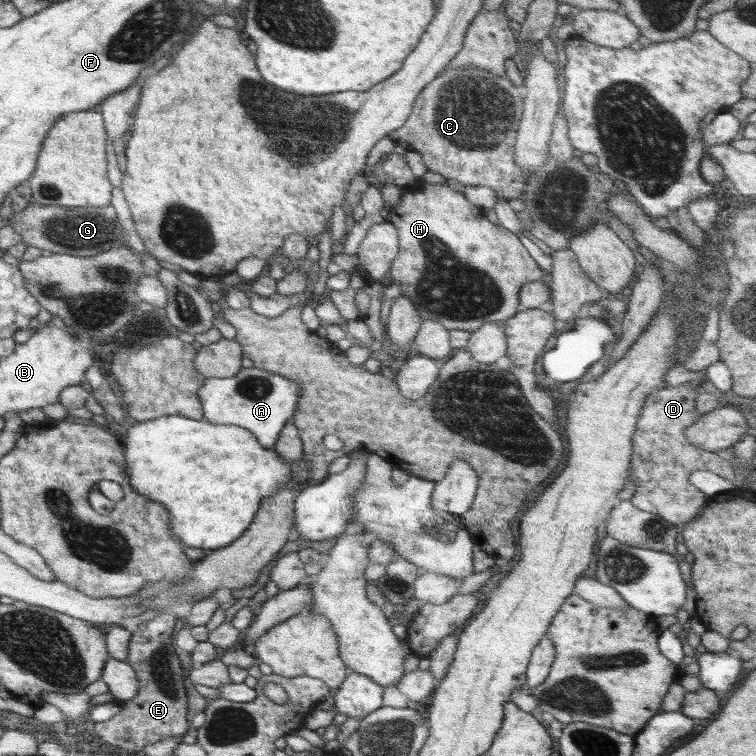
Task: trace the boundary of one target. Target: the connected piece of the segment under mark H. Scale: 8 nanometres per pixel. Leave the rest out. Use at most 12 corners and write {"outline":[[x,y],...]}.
{"outline":[[448,185],[387,208],[392,284],[472,332],[547,274]]}

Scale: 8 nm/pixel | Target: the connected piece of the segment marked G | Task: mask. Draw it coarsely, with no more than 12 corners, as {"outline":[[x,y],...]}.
{"outline":[[31,203],[9,220],[27,245],[96,256],[123,244],[114,208]]}

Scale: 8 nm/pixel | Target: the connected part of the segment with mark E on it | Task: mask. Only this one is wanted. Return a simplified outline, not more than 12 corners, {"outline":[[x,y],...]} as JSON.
{"outline":[[162,612],[132,634],[127,662],[139,692],[96,723],[100,744],[141,754],[190,722]]}

